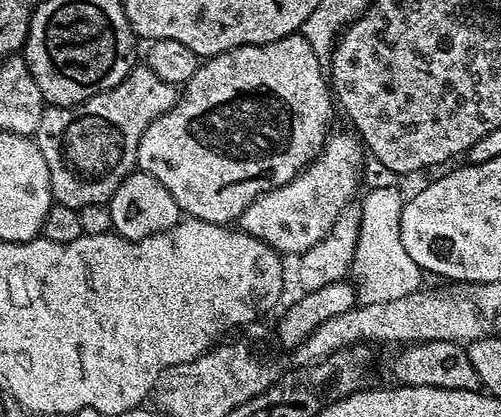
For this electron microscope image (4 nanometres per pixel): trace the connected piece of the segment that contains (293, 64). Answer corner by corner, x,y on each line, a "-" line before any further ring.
300,33
287,35
278,41
270,41
262,45
235,47
221,55
205,58
201,62
200,68
194,73
194,77
190,77
190,81
183,84
176,104
166,113
162,113
162,117
155,119
146,129
146,133
142,133
142,141
138,141
136,167
145,171
150,177
154,177
154,181
162,181
162,185
166,185
166,189
170,189
170,197
174,197
174,201
178,201
181,212
185,216
201,219
207,223
235,224
242,212
258,196
270,189
278,189
282,185
286,185
324,146
324,140
328,138
330,128
333,126
331,123
334,96
325,72
324,75
320,72
320,66
322,66
320,56
314,53
314,49
310,49
310,41
304,39
303,34

